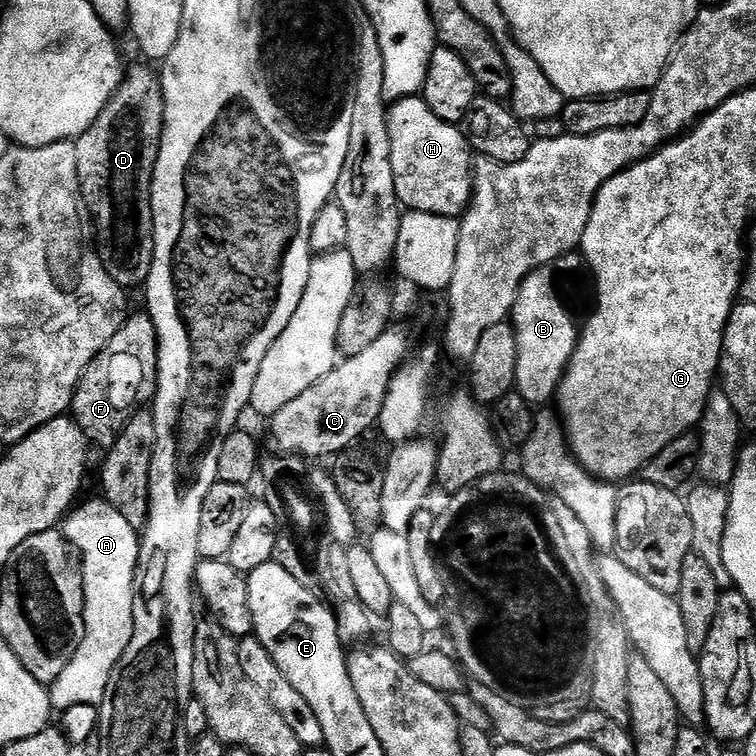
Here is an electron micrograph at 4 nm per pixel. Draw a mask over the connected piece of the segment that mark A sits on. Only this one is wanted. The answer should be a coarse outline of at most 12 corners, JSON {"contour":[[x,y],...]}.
{"contour":[[103,498],[73,507],[84,633],[52,707],[98,706],[136,625],[141,533]]}

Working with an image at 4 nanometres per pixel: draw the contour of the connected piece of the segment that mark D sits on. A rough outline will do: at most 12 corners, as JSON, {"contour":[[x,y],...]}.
{"contour":[[127,69],[75,141],[110,278],[154,262],[152,179],[164,87]]}

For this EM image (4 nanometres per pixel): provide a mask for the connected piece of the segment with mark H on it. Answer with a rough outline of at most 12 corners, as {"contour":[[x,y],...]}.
{"contour":[[423,95],[388,109],[405,209],[463,217],[474,153]]}

